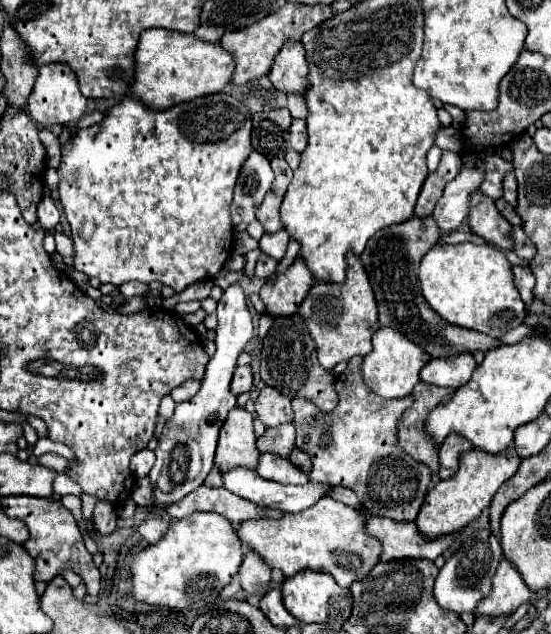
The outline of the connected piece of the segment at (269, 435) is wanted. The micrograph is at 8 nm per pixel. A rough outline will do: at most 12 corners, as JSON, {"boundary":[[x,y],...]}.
{"boundary":[[293,422],[267,428],[257,438],[263,454],[287,458],[295,448]]}

